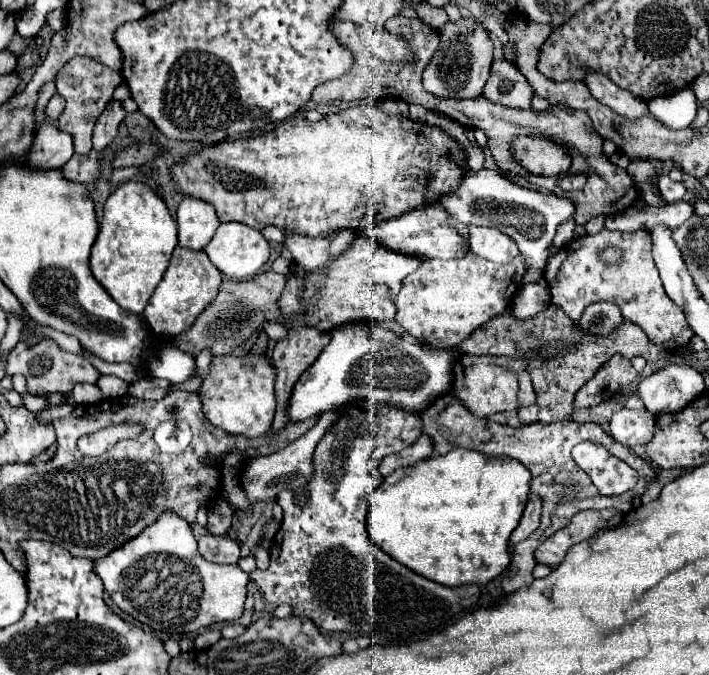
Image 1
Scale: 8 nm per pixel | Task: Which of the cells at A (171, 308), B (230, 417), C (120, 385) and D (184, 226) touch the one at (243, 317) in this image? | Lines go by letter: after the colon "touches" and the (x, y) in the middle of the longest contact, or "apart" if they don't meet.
A: touches (197, 317)
B: touches (221, 355)
C: apart
D: apart

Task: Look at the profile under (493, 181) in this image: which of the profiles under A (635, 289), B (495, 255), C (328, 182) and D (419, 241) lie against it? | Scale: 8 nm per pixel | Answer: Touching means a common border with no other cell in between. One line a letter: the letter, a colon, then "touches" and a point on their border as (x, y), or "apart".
A: touches (547, 261)
B: touches (500, 231)
C: touches (455, 187)
D: touches (446, 211)

